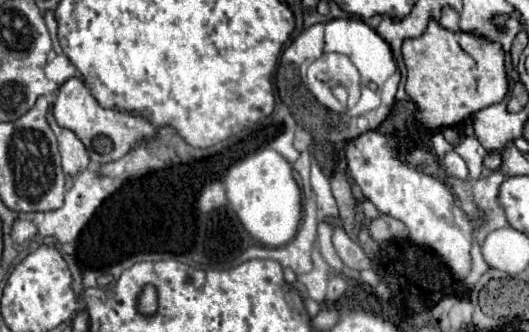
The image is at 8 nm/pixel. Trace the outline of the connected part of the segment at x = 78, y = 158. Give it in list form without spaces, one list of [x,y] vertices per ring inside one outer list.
[[[48,110],[46,118],[48,118],[48,124],[50,124],[52,132],[58,138],[58,148],[60,148],[60,154],[62,154],[62,168],[64,168],[64,172],[66,174],[78,174],[90,162],[90,156],[88,156],[82,140],[72,130],[58,126],[52,110]]]

